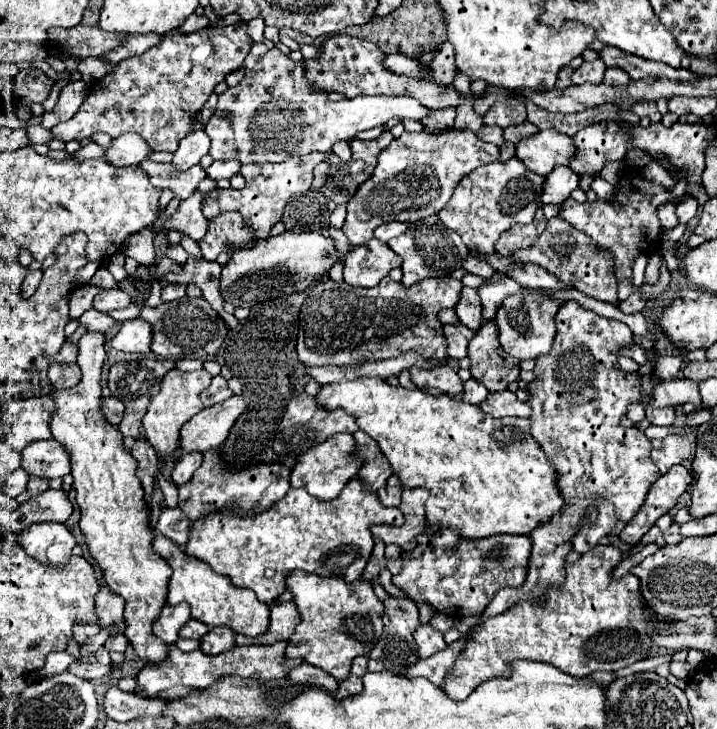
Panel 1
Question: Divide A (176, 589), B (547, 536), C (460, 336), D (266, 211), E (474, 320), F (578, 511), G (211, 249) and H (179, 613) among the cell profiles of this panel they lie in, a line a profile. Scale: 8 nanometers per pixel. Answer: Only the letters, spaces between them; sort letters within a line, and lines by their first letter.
A
B F
C
D
E
G
H

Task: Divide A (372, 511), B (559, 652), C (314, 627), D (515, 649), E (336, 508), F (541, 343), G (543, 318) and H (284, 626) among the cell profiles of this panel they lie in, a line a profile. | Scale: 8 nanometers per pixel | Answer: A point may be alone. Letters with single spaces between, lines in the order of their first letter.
A E
B D
C
F G
H

